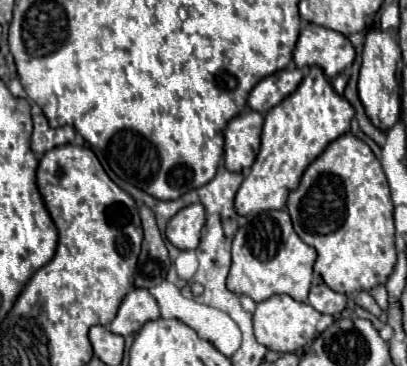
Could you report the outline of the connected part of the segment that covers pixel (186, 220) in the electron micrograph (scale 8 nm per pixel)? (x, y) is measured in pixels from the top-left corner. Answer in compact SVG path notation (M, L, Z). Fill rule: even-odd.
M189 204L181 208L167 224L167 240L175 248L197 248L201 230L205 226L205 210L201 204Z

